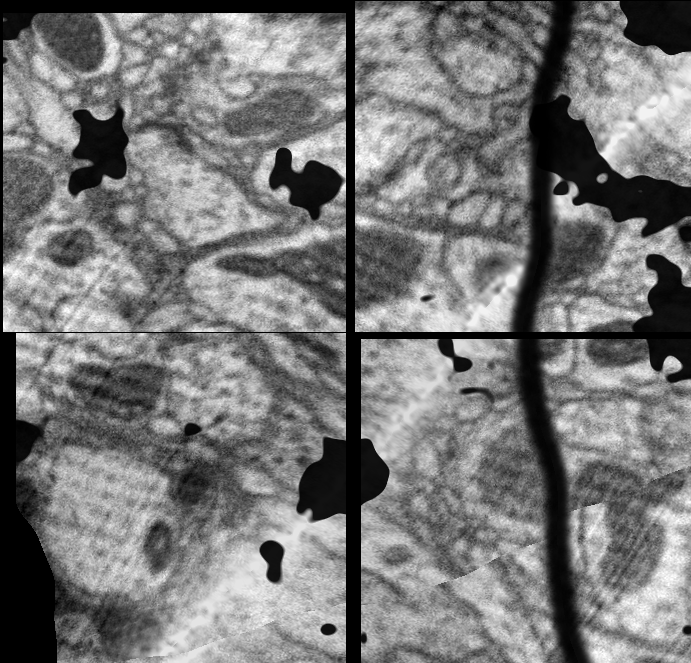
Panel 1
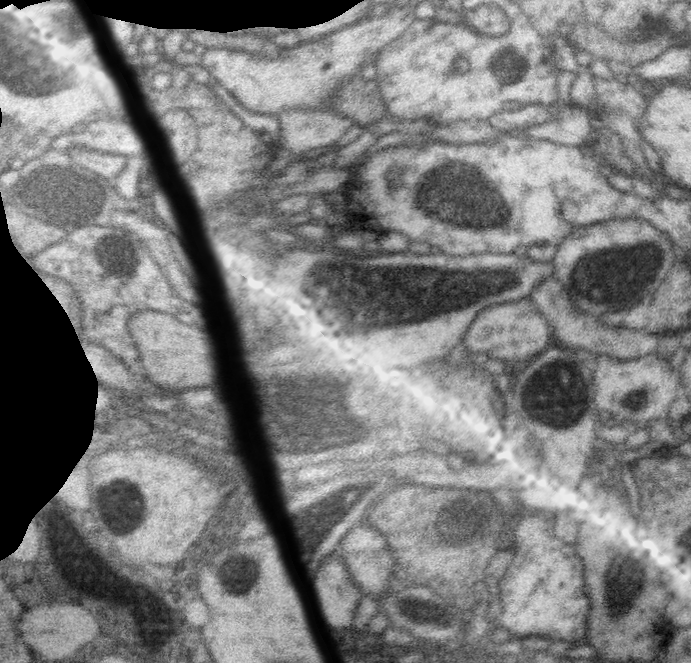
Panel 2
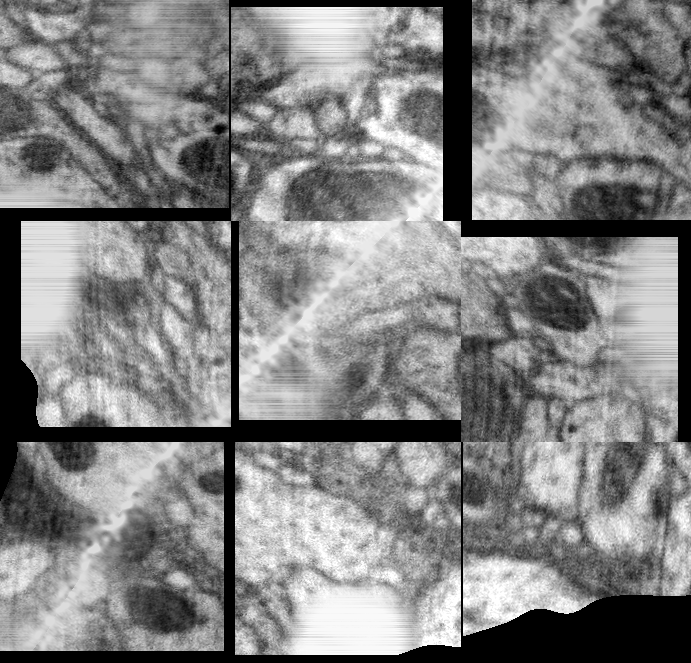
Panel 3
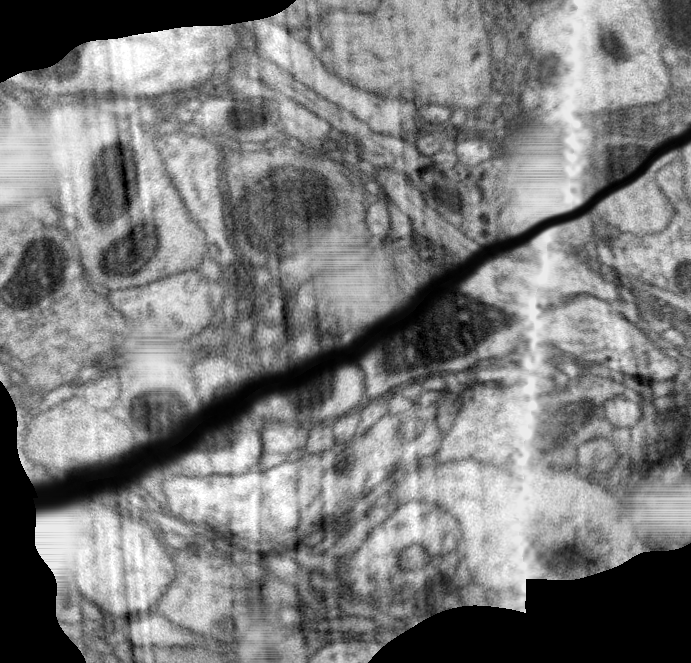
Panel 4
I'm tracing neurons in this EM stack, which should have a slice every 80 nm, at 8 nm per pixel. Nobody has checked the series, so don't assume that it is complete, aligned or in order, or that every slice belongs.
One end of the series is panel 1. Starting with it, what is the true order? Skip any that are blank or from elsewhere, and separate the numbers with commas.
1, 4, 3, 2

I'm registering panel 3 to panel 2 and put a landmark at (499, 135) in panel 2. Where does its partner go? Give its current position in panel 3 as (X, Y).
(510, 61)

